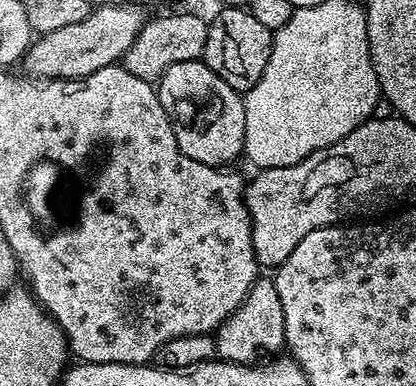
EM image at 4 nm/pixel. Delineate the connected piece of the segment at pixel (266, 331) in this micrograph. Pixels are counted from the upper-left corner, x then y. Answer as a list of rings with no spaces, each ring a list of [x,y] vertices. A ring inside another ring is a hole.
[[[260,276],[237,311],[221,322],[213,336],[216,354],[234,365],[249,365],[268,355],[278,354],[285,345],[285,315],[281,312],[281,299],[277,296],[274,280],[270,276]]]

